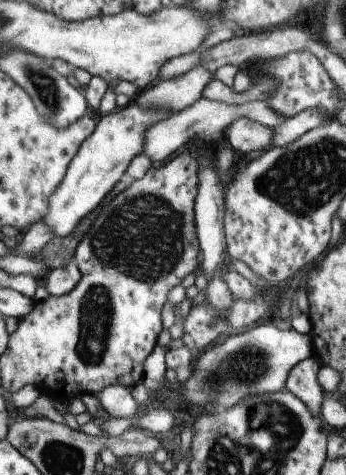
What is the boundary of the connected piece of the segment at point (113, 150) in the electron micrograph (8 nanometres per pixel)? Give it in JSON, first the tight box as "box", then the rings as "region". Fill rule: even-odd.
{"box":[41,102,174,237],"region":[[[131,102],[126,107],[118,108],[106,113],[95,125],[94,131],[81,143],[76,155],[67,165],[66,173],[62,177],[62,183],[48,199],[48,209],[41,222],[50,227],[52,235],[68,237],[76,223],[85,215],[88,215],[114,187],[125,173],[128,164],[142,151],[142,135],[144,129],[166,119],[174,111],[152,111],[152,109],[140,109],[136,103]]]}

